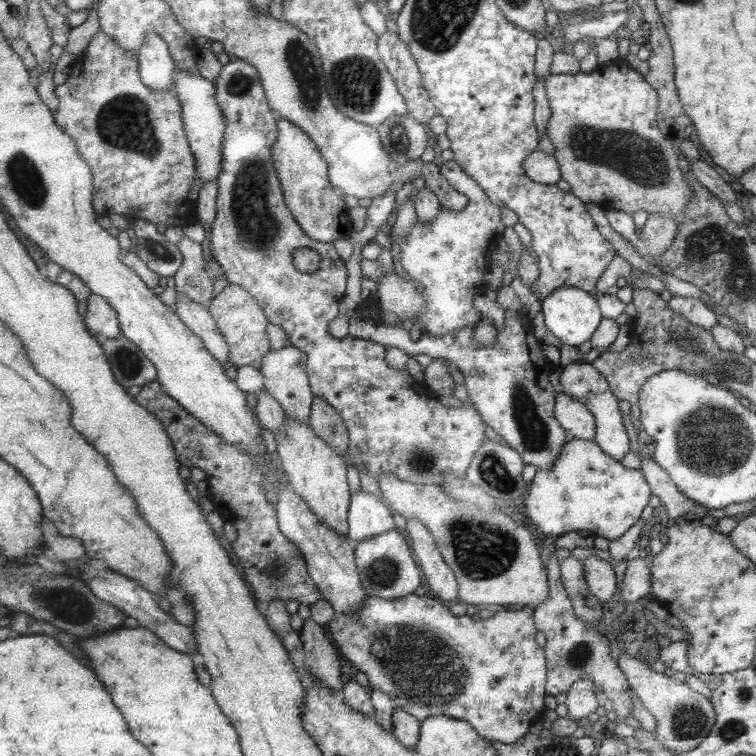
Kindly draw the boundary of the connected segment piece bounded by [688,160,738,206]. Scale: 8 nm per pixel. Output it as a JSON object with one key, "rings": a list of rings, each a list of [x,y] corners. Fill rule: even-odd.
{"rings":[[[691,160],[689,164],[689,173],[695,177],[694,179],[699,182],[701,187],[705,188],[713,197],[715,197],[722,206],[725,204],[735,204],[738,195],[734,194],[729,184],[720,178],[719,174],[701,160]]]}

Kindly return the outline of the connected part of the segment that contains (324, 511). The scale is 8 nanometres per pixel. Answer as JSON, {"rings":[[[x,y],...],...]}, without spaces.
{"rings":[[[285,416],[278,431],[274,432],[277,458],[282,472],[291,488],[308,503],[325,526],[344,537],[347,534],[348,504],[351,494],[347,488],[346,464],[337,451],[323,442],[310,427],[310,424],[294,421]]]}

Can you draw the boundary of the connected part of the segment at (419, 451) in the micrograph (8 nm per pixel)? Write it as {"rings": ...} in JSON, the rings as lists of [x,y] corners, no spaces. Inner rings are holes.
{"rings":[[[235,59],[233,62],[228,62],[221,67],[218,77],[213,80],[216,87],[216,102],[219,105],[219,109],[223,111],[224,115],[224,142],[223,146],[223,161],[221,162],[220,176],[216,178],[218,192],[215,202],[215,216],[211,224],[210,235],[210,249],[212,252],[213,260],[217,262],[217,265],[221,267],[223,276],[226,277],[227,282],[231,284],[238,284],[242,286],[254,299],[255,302],[263,308],[264,314],[268,317],[268,322],[280,326],[283,329],[286,338],[291,346],[297,347],[299,350],[303,350],[307,355],[307,375],[308,382],[311,387],[312,396],[316,396],[321,400],[327,402],[329,407],[333,408],[333,411],[337,413],[339,418],[345,425],[348,441],[344,454],[346,454],[346,460],[350,462],[358,472],[366,473],[376,478],[378,474],[386,472],[387,474],[396,475],[397,478],[405,482],[411,482],[413,484],[427,484],[427,485],[439,485],[444,479],[444,474],[455,474],[457,478],[465,478],[468,470],[468,465],[471,464],[472,458],[477,449],[483,445],[485,439],[483,435],[484,421],[481,416],[477,415],[476,408],[473,408],[472,403],[466,400],[461,401],[460,408],[451,408],[439,404],[437,398],[432,398],[427,386],[423,383],[415,381],[411,375],[407,372],[407,369],[397,370],[396,368],[389,367],[387,360],[384,358],[384,352],[386,347],[380,343],[373,342],[369,339],[353,338],[345,336],[343,338],[334,338],[327,334],[327,324],[337,316],[337,303],[344,296],[345,280],[347,279],[347,273],[344,266],[344,261],[339,258],[337,252],[333,248],[332,243],[317,242],[316,239],[309,238],[308,235],[301,230],[300,223],[292,217],[292,214],[287,210],[279,186],[279,179],[273,168],[273,162],[270,161],[271,146],[277,139],[277,117],[271,107],[268,105],[268,99],[264,95],[263,83],[261,83],[260,77],[257,74],[256,67],[251,66],[243,59]],[[309,248],[314,250],[319,255],[318,270],[315,270],[313,274],[304,274],[303,272],[296,270],[295,260],[292,258],[292,254],[297,249]]]}

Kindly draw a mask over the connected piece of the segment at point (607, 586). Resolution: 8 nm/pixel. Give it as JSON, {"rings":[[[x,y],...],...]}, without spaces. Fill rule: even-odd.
{"rings":[[[589,555],[582,560],[582,565],[584,579],[590,593],[601,602],[609,601],[617,590],[611,566],[595,555]]]}

